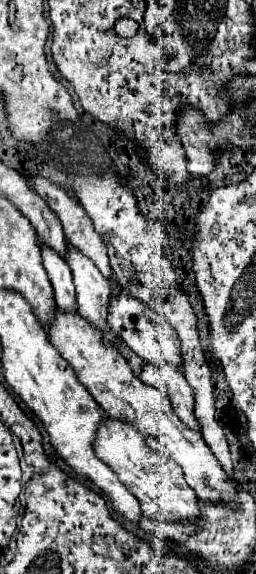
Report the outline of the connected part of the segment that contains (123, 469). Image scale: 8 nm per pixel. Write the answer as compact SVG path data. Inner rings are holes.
M104 416L102 430L98 430L98 438L96 438L96 454L106 464L110 464L116 470L118 478L126 484L126 488L132 490L146 518L154 518L158 522L170 522L170 524L188 524L200 520L198 496L186 484L182 468L170 456L150 450L144 438L124 422L116 422Z

